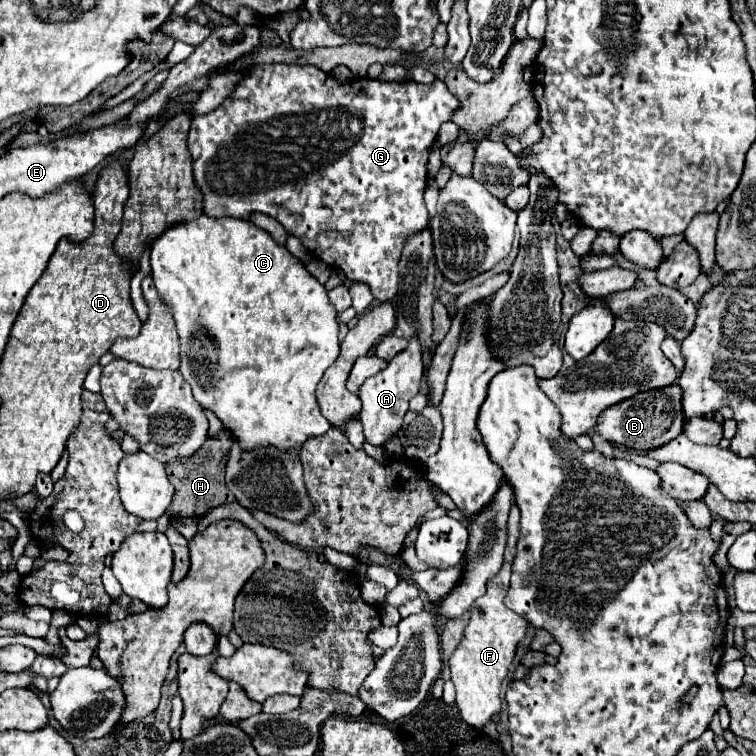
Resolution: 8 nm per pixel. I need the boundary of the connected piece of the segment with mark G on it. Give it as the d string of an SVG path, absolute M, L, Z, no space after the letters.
M253 65L235 87L237 89L233 89L217 109L205 115L197 115L189 131L189 151L193 155L195 181L199 181L199 189L205 195L205 201L203 201L205 213L211 217L243 217L243 219L247 219L251 211L267 213L275 217L277 221L281 221L289 233L297 235L301 243L309 251L313 251L319 259L323 259L327 265L335 269L341 269L349 281L367 283L377 301L393 299L399 287L397 263L401 257L403 243L407 235L421 231L425 225L429 225L429 213L423 201L423 195L427 189L429 149L439 133L441 123L449 121L451 113L459 107L459 99L439 79L431 85L417 83L417 81L395 83L395 81L379 81L379 79L367 79L367 77L341 83L331 73L325 73L311 65Z

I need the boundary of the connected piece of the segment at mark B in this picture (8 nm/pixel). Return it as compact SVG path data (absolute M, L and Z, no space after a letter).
M679 385L659 387L651 391L637 393L597 417L597 433L609 443L627 447L631 451L647 451L651 447L661 447L663 443L675 439L683 427L683 391Z

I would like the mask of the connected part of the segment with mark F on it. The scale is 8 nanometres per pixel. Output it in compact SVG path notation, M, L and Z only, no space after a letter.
M511 509L507 529L509 529L509 539L507 539L505 563L503 563L499 575L495 579L491 579L491 583L487 583L487 593L471 605L471 619L465 627L463 639L461 639L457 651L449 659L451 681L457 691L459 715L469 727L477 727L477 729L485 727L495 715L499 715L503 679L509 673L517 645L525 639L527 629L529 629L529 621L523 615L505 607L505 603L503 603L503 599L509 591L511 567L513 567L517 539L519 539L519 509Z

